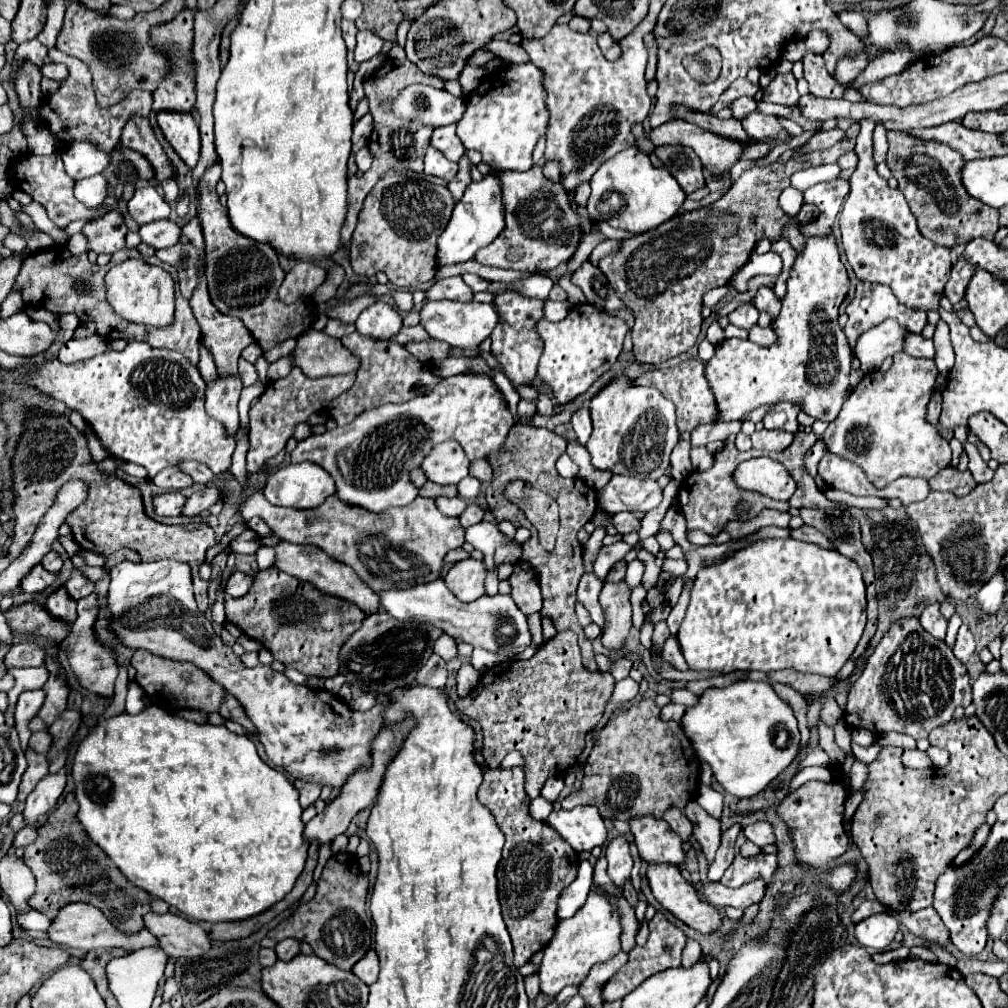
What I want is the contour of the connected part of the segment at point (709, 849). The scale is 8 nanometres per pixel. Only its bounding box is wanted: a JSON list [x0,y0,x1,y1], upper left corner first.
[686,801,720,865]

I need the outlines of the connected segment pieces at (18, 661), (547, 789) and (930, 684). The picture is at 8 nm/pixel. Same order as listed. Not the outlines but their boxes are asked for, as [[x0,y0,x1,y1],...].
[[4,645,44,669],[542,775,564,803],[846,617,970,739]]

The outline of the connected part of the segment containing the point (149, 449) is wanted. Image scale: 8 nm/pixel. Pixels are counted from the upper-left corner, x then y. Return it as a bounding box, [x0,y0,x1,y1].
[28,341,236,477]

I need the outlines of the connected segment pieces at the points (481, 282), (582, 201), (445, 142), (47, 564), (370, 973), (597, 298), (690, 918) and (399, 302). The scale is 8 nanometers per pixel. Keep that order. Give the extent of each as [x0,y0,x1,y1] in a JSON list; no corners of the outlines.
[[462,273,492,291],[574,181,591,208],[432,125,466,163],[42,551,62,573],[352,949,378,985],[572,261,624,315],[646,863,722,933],[392,291,413,311]]

